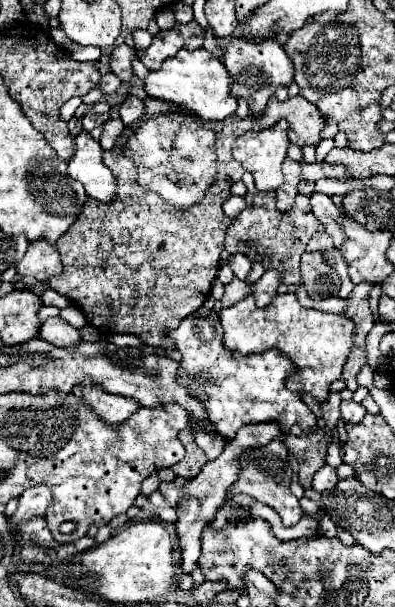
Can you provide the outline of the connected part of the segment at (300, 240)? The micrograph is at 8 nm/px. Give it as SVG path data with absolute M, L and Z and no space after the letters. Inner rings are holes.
M248 171L244 173L242 181L248 187L246 209L232 221L232 227L226 233L226 241L224 241L226 251L228 253L244 253L252 261L268 263L268 265L264 265L266 269L278 269L282 273L294 273L294 275L298 273L298 277L294 277L294 279L292 279L292 275L284 275L284 283L298 285L300 283L300 267L296 263L300 263L300 257L306 251L311 233L324 232L324 225L310 211L310 203L306 197L298 195L296 203L290 211L280 212L275 205L275 191L258 191L252 181L252 173L248 173Z

